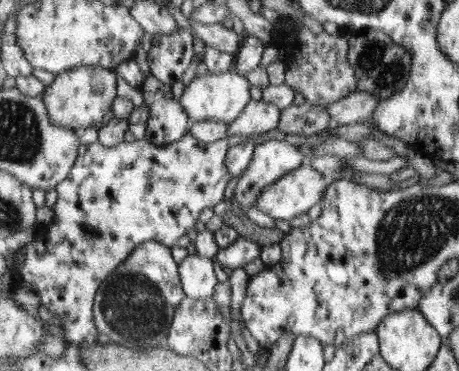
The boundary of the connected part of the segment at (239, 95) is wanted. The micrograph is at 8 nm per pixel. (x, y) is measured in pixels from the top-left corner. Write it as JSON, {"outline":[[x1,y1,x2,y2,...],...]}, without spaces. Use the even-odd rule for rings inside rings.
{"outline":[[236,70,228,72,210,72,202,77,194,77,184,89,180,103,188,113,190,121,204,122,214,120,216,122,231,123,243,114,244,109,252,100,250,99,251,81,248,77]]}

